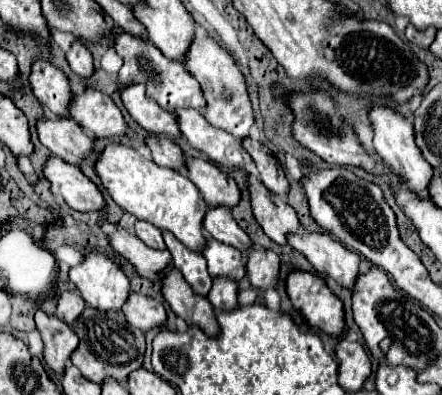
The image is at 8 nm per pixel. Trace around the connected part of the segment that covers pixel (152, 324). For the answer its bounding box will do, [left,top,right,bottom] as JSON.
[123,293,167,331]

